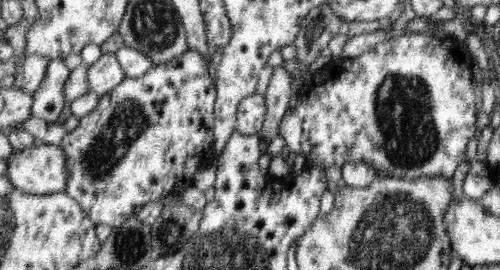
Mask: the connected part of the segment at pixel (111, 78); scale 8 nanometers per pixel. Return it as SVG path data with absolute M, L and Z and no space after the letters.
M103 52L96 62L87 67L89 91L98 96L109 93L125 78L125 72L121 69L115 54Z

